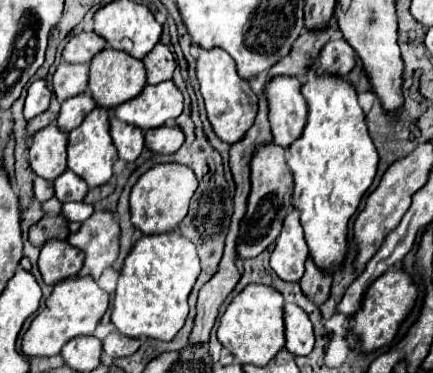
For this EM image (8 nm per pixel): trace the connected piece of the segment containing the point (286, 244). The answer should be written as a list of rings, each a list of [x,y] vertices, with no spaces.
[[[292,209],[292,213],[284,219],[282,233],[270,257],[270,267],[282,281],[298,283],[304,275],[306,259],[308,259],[308,245],[302,233],[302,225],[298,221],[298,211]]]

